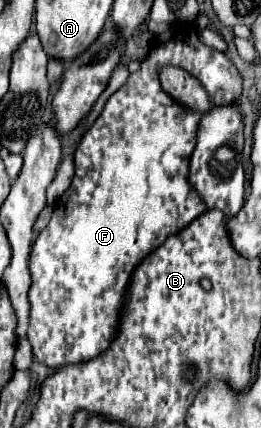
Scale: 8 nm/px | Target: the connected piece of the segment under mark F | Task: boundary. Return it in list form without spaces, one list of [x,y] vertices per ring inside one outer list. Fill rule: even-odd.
[[[174,25],[154,39],[154,47],[140,71],[130,73],[124,87],[106,101],[104,111],[84,133],[74,151],[74,177],[54,207],[56,217],[42,229],[30,253],[32,287],[28,291],[30,321],[26,339],[32,345],[34,361],[46,367],[58,369],[68,363],[82,363],[108,349],[116,333],[122,297],[132,271],[148,253],[162,245],[166,237],[182,231],[204,213],[202,201],[190,193],[186,181],[186,169],[202,115],[182,109],[162,91],[158,77],[160,69],[168,65],[186,69],[194,75],[208,91],[214,105],[232,103],[242,93],[242,77],[230,59],[224,53],[202,45],[198,33],[190,31],[188,25]]]

